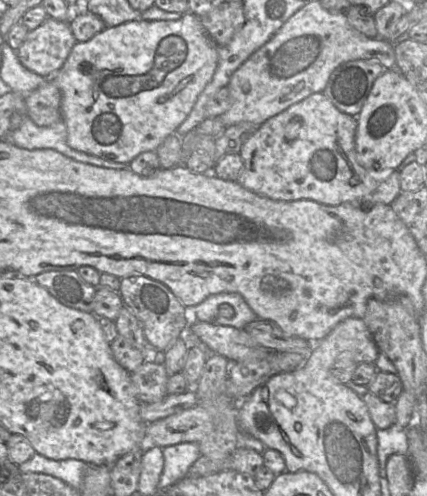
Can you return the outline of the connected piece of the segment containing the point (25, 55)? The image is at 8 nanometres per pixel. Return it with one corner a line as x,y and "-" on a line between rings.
48,17
36,29
28,32
16,53
23,66
48,79
61,69
76,42
69,22

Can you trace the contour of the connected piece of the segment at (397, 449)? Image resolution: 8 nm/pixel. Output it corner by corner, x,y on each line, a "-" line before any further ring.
394,423
387,429
377,429
377,455
380,479
386,479
386,464
393,454
407,455
408,439
406,429

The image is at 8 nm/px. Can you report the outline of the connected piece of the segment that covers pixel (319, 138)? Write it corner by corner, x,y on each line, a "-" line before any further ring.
322,92
314,93
305,98
304,100
295,103
288,107
281,113
269,118
264,123
262,123
258,129
244,142
242,145
239,155
243,160
243,169
236,180
242,187
272,200
280,201
296,201
296,200
312,200
321,204
338,206
343,203
358,204
362,209
368,209
370,204
382,203
390,204
392,203
399,193
400,188
400,172
398,170
383,170
379,172
389,172
388,176
384,179
379,177
373,177
365,168
363,168
357,161
356,158
356,148
355,148
355,135
357,130
357,119
341,112
330,99

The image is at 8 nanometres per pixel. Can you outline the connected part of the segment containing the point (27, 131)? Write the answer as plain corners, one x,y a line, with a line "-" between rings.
27,115
22,117
21,126
11,131
5,138
20,148
51,148
78,162
109,169
128,169
127,163
110,161
71,148
67,144
67,126
63,120
50,126
38,126

